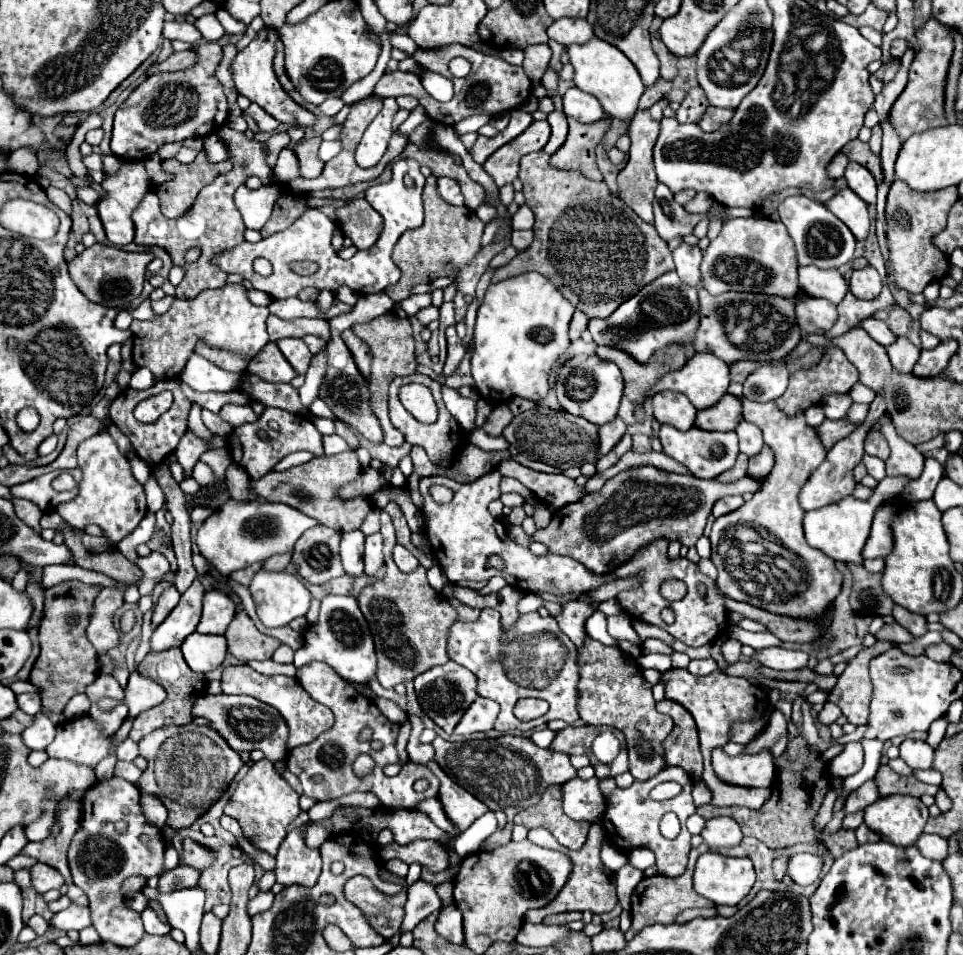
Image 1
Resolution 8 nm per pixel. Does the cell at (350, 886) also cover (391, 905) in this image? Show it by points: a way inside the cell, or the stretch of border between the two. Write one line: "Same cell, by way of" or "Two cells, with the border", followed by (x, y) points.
Same cell, by way of (371, 898)

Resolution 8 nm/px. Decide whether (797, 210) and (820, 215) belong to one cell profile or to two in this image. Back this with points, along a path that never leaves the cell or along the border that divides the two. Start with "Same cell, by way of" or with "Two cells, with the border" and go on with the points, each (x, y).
Same cell, by way of (809, 214)

